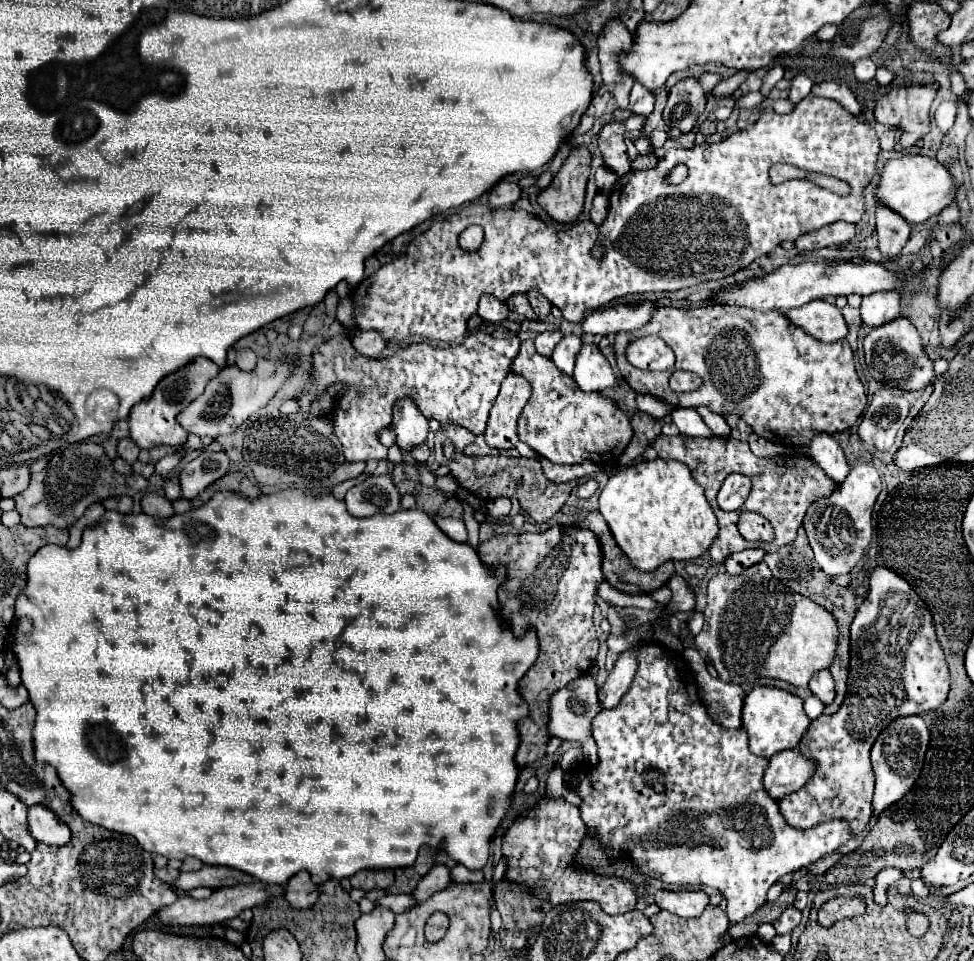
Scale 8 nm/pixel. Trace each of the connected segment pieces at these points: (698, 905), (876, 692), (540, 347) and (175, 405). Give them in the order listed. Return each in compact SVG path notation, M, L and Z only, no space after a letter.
M659 890L655 894L655 904L661 910L667 910L679 918L699 918L709 904L709 896L705 892L669 892Z
M877 566L869 576L869 594L859 606L855 620L851 624L851 662L847 694L841 708L827 716L821 714L811 722L807 736L803 738L803 756L815 762L815 774L805 786L787 794L779 800L779 810L785 822L793 828L813 828L831 820L847 820L851 834L859 836L871 818L871 796L873 796L873 768L869 752L879 732L887 728L893 720L901 716L915 716L923 712L935 712L949 692L949 670L935 634L933 616L921 596L893 570Z
M545 330L535 338L535 350L543 356L551 356L553 348L561 342L563 334L559 330Z
M199 358L199 360L193 360L191 364L187 364L185 370L177 370L177 372L165 376L157 384L157 388L149 400L143 400L131 408L131 414L129 414L129 436L131 436L131 440L141 450L149 450L153 446L179 446L179 444L183 444L187 440L187 432L183 432L183 428L179 428L175 416L191 400L195 400L195 396L199 396L203 392L205 384L211 378L215 378L217 372L219 372L217 364L213 364L207 358Z

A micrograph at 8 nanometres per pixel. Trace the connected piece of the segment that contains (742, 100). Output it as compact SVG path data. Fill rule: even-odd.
M753 92L746 96L740 97L735 102L737 108L753 108L763 102L767 97L760 92Z

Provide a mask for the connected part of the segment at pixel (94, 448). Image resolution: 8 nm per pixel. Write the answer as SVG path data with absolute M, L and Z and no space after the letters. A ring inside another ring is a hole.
M79 442L69 450L55 454L39 474L31 476L27 490L15 496L15 510L21 514L23 526L69 528L83 516L89 504L101 502L109 496L135 496L139 492L145 492L147 486L149 482L139 474L117 474L99 444Z

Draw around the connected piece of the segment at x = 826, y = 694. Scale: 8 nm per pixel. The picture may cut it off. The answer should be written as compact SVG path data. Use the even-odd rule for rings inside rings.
M819 670L809 682L811 694L817 696L823 704L831 704L835 698L835 686L833 686L833 676L829 670Z

